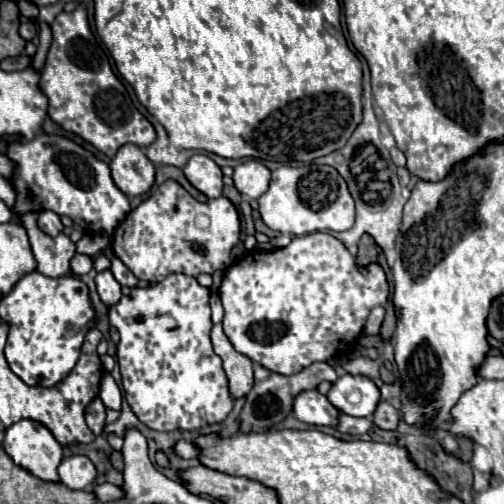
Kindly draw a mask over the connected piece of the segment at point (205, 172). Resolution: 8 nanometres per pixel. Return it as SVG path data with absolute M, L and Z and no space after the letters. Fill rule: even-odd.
M194 154L182 168L188 182L208 198L222 196L222 170L204 154Z

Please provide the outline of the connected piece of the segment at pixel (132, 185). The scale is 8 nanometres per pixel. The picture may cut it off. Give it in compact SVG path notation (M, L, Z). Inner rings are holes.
M124 144L110 162L112 180L126 196L140 196L154 184L156 166L136 144Z

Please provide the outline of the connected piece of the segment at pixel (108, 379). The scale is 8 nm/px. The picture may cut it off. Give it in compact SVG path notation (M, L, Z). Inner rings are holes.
M105 372L100 385L99 397L106 408L119 411L122 404L122 393L112 375Z

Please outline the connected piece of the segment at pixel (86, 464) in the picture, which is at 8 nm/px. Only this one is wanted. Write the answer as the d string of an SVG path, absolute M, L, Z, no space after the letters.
M86 456L64 458L58 466L60 482L70 490L88 490L96 482L96 468Z

